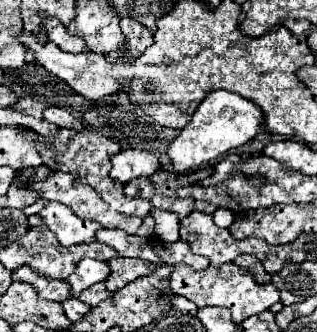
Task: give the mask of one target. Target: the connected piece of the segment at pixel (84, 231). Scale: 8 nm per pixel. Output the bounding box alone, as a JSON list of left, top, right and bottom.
[38,201,100,247]

